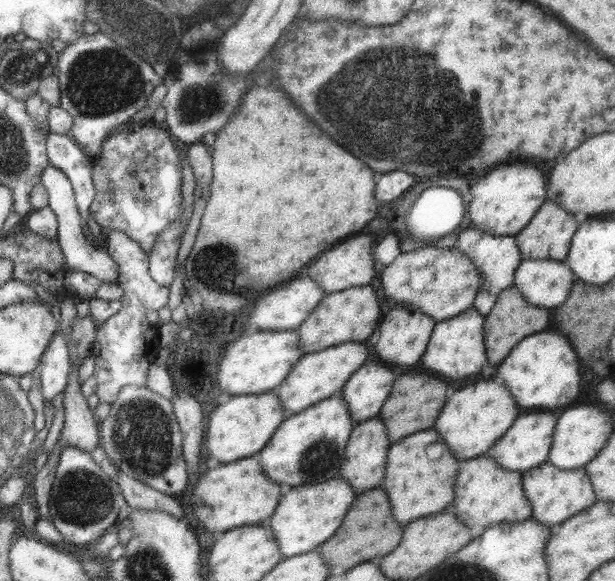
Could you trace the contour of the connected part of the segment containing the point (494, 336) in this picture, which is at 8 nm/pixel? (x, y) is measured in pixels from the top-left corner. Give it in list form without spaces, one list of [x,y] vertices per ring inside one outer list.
[[[514,285],[501,291],[497,303],[489,315],[486,315],[485,320],[485,345],[488,361],[499,365],[521,339],[543,331],[549,325],[549,319],[551,319],[551,313],[547,309],[531,305]]]

